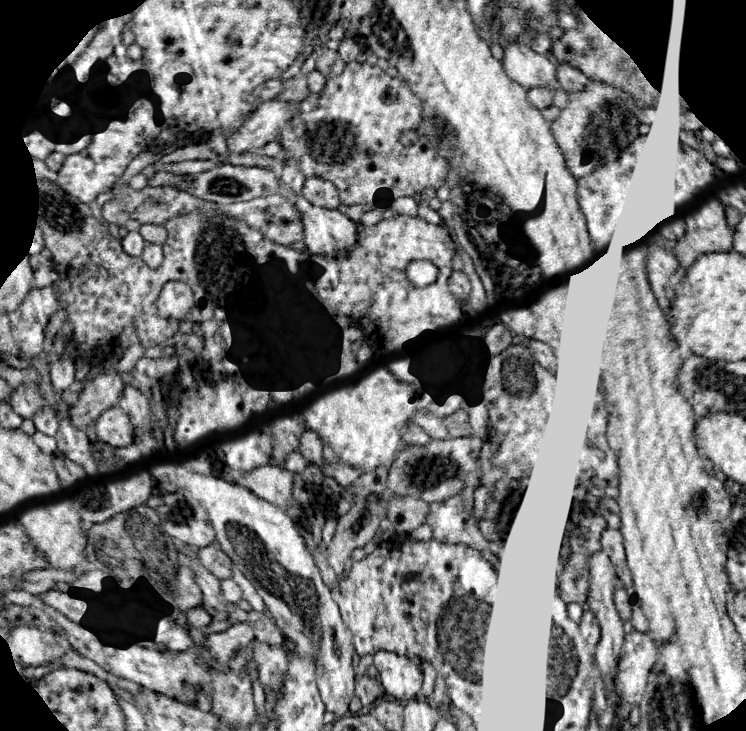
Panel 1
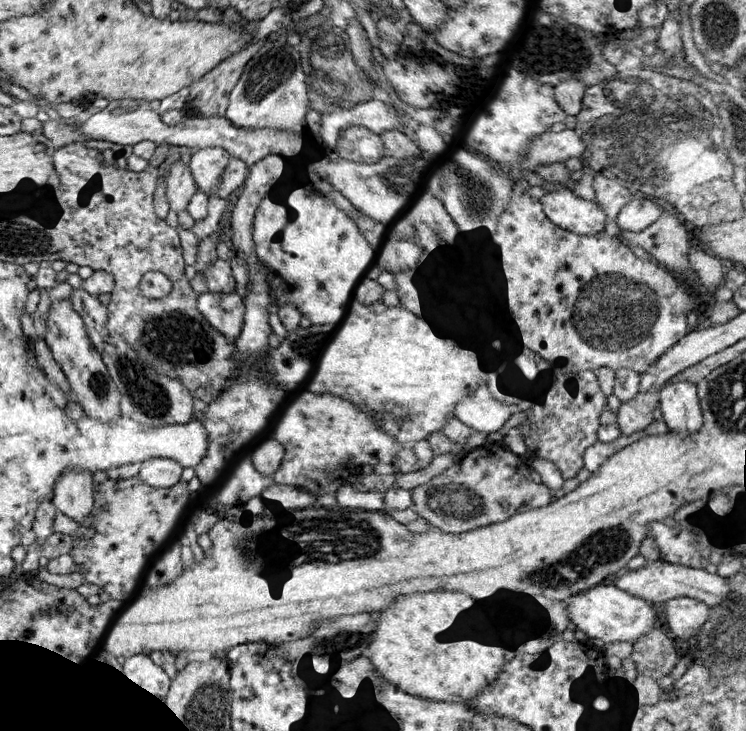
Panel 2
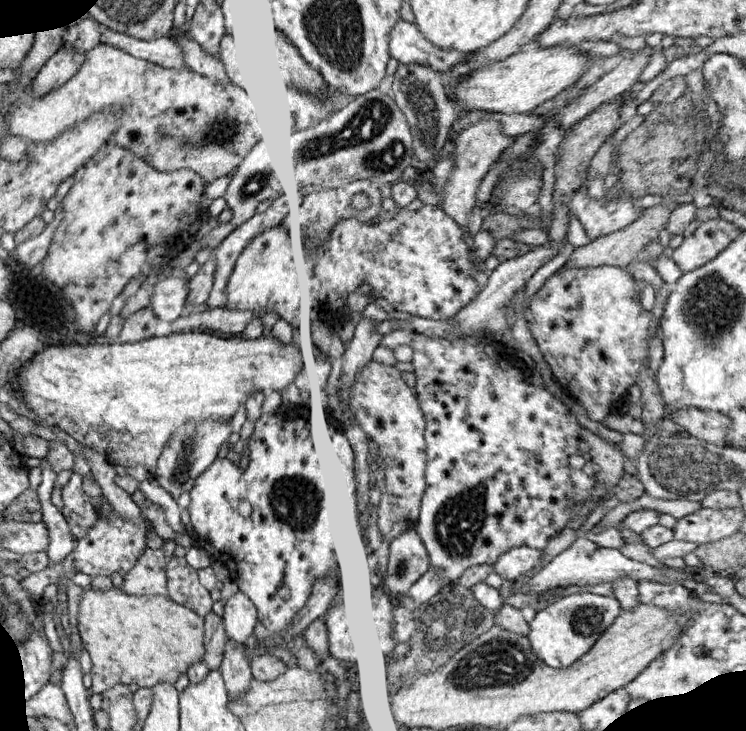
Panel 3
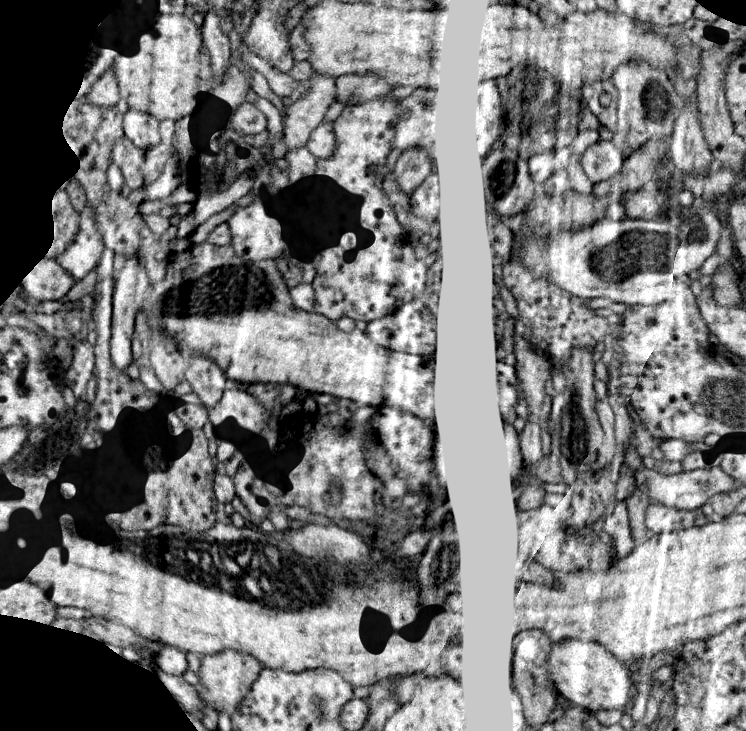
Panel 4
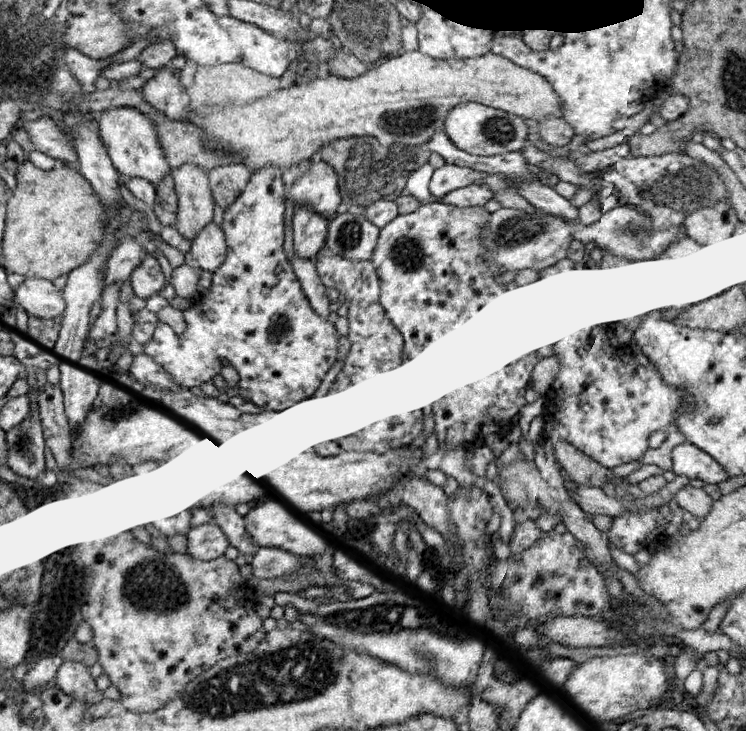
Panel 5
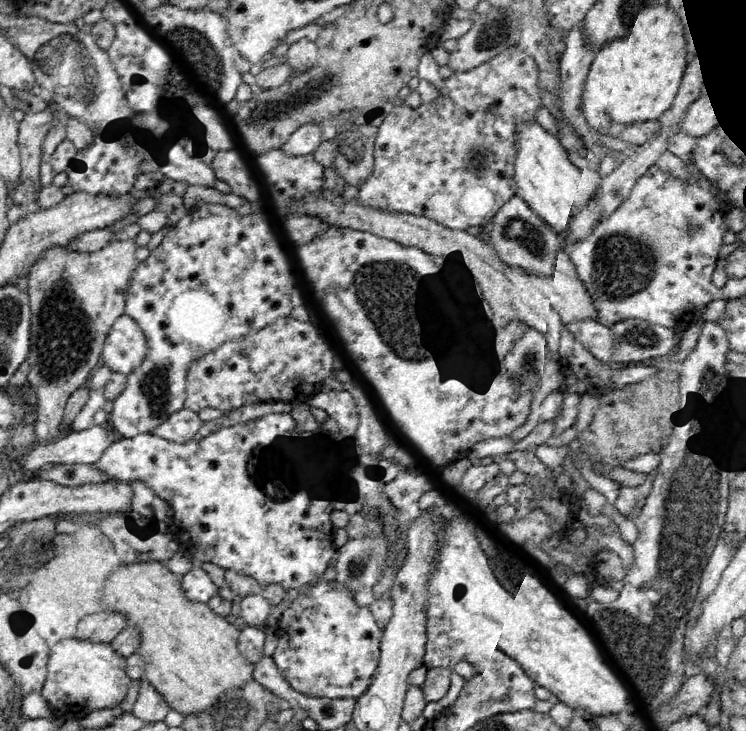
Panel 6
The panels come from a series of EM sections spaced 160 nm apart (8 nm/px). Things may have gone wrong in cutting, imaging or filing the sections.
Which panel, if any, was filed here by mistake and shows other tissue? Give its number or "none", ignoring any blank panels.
none

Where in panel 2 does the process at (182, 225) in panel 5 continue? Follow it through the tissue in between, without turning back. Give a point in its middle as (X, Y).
(180, 186)

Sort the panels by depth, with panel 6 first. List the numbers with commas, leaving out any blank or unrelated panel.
6, 3, 5, 4, 1, 2

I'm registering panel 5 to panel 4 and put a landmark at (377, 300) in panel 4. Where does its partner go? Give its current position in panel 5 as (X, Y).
(315, 373)

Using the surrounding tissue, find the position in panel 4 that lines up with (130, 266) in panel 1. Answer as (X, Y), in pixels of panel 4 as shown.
(201, 210)

